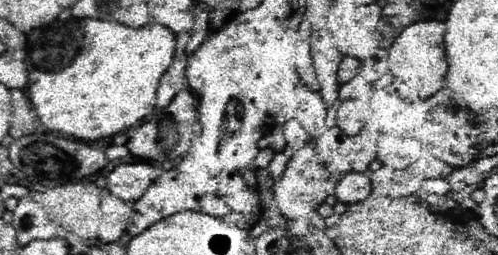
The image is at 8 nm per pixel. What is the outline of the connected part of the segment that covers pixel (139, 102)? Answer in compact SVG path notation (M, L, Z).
M54 19L26 31L22 45L24 63L28 69L28 91L32 105L48 129L68 133L80 141L110 137L130 125L136 125L156 107L156 89L160 77L170 65L174 41L172 33L156 23L132 29L120 23L102 19Z

